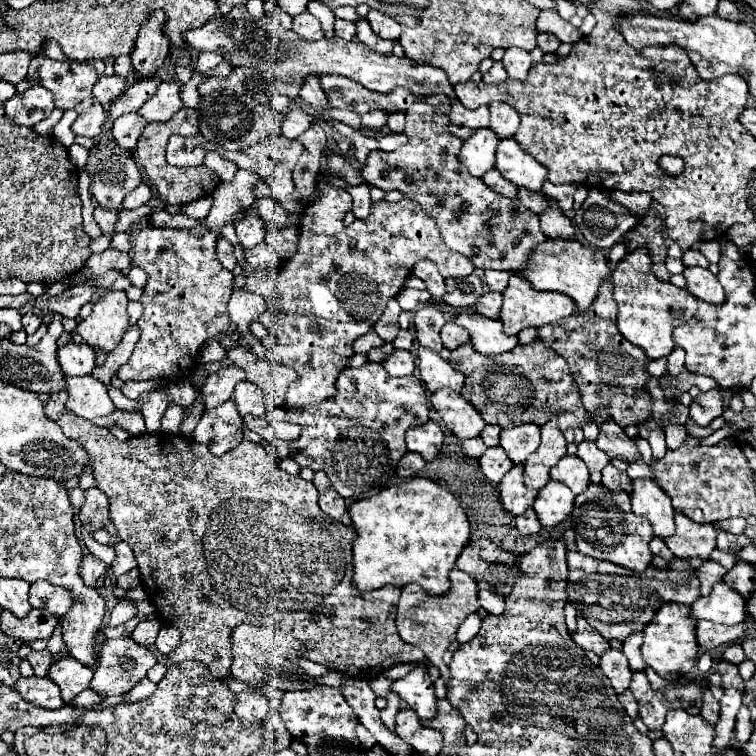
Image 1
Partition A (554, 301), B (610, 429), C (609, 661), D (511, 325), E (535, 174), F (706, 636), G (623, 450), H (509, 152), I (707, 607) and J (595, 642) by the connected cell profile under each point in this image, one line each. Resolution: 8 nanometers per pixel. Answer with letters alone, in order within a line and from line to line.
A D
B G
C
E H
F
I
J

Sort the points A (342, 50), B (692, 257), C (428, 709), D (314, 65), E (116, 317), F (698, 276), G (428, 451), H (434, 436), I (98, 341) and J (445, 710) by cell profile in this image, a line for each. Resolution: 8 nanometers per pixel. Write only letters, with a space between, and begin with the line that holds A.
A D
B
C
E I
F
G H
J

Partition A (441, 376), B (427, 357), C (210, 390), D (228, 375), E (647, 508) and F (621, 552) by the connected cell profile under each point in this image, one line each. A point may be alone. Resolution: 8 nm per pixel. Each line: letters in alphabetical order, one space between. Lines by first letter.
A B
C D
E
F

